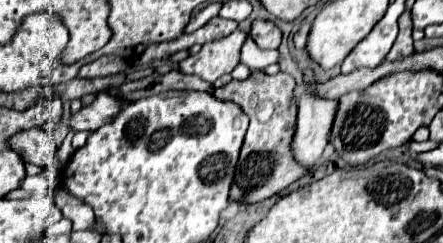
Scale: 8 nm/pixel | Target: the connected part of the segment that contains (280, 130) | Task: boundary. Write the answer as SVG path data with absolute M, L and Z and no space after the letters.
M251 70L247 80L231 80L223 88L215 88L215 96L221 100L233 100L243 108L243 112L249 116L249 128L247 136L241 148L239 164L235 170L235 180L231 186L231 200L243 200L243 202L259 202L273 194L279 194L289 184L299 180L307 170L303 170L291 150L289 142L295 132L295 80L293 76L279 72L279 74L265 74L263 70Z

